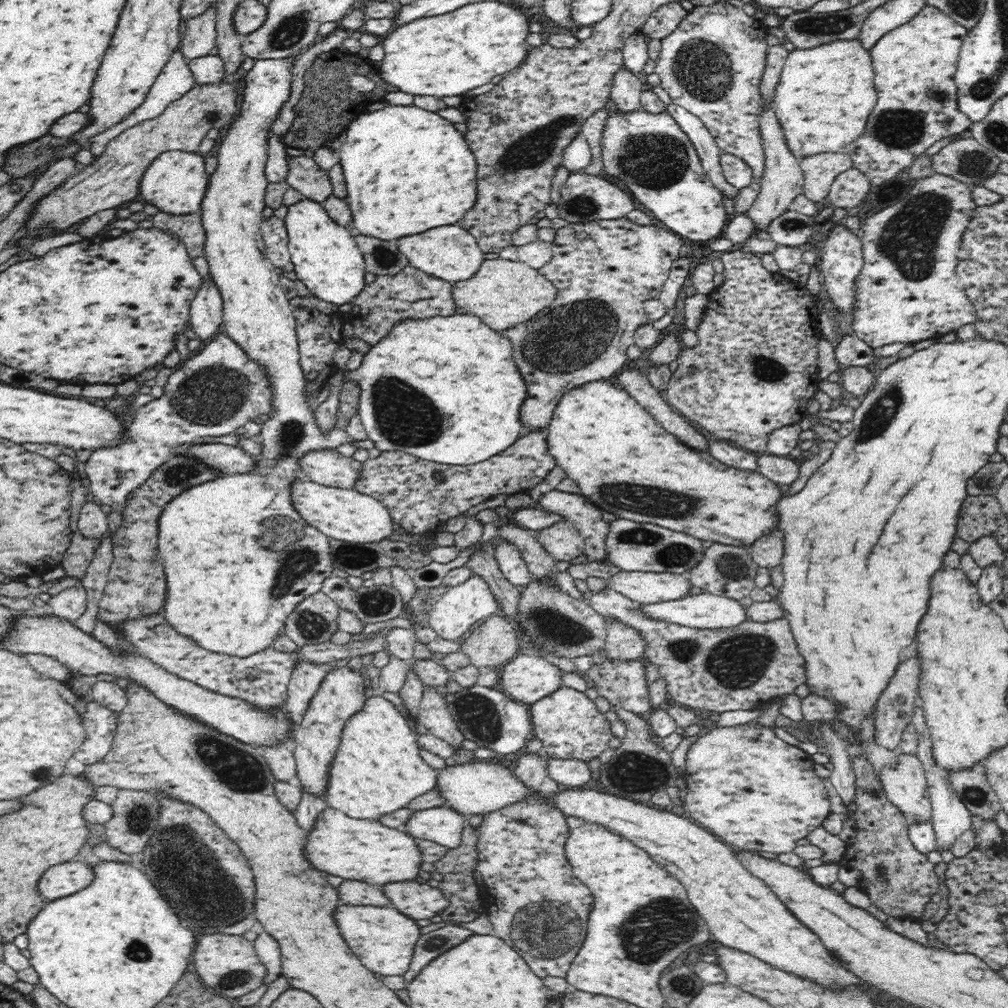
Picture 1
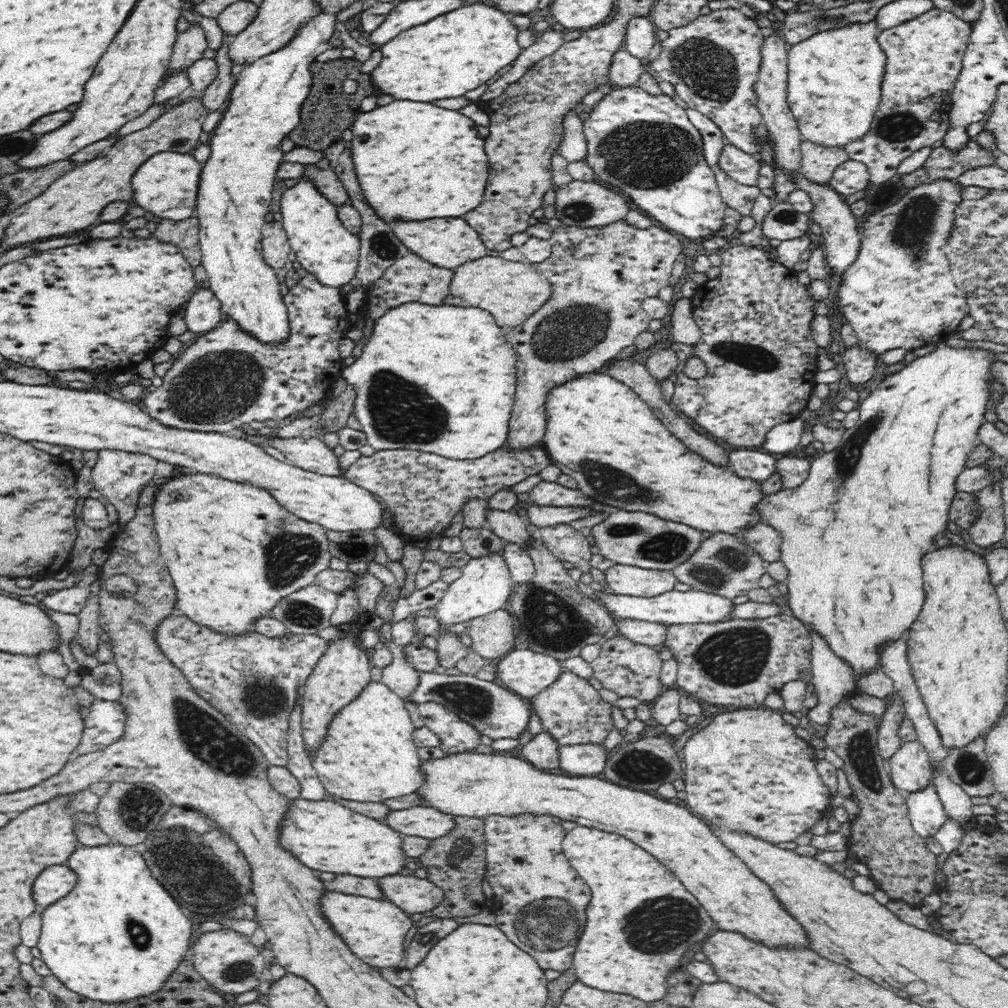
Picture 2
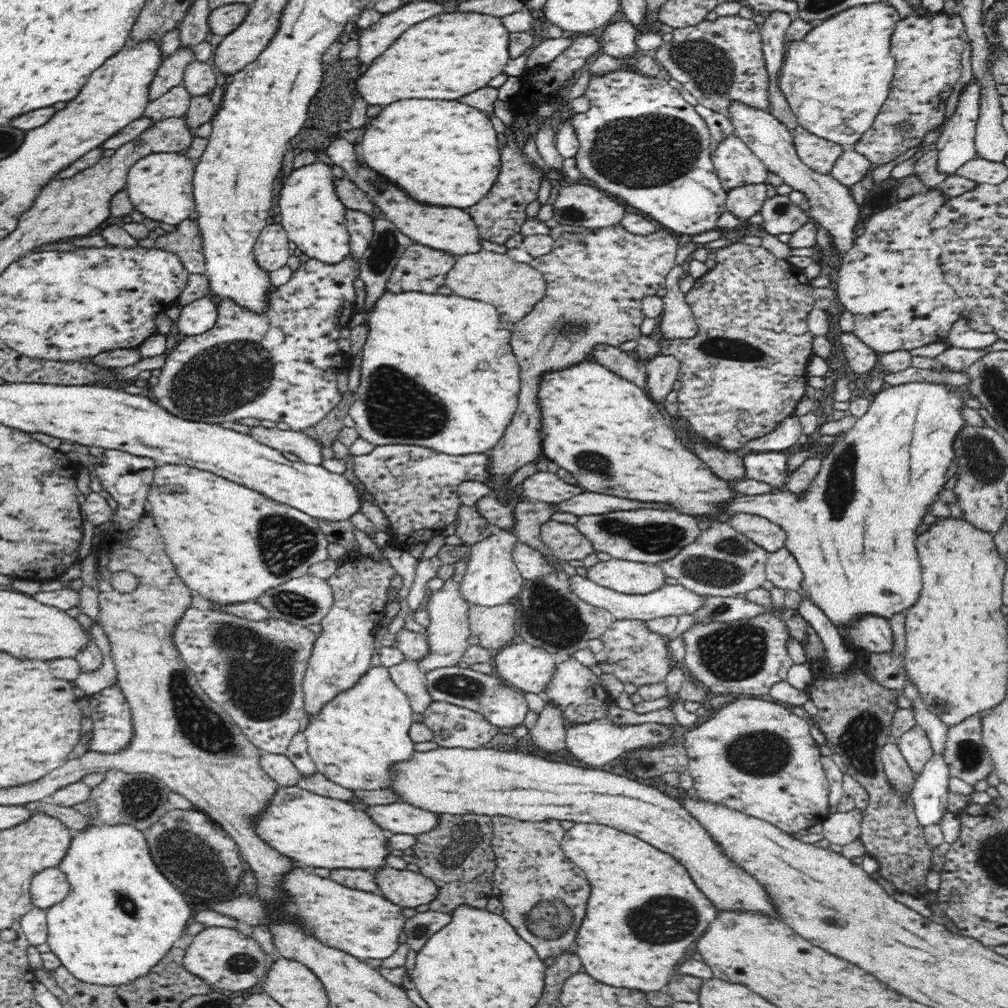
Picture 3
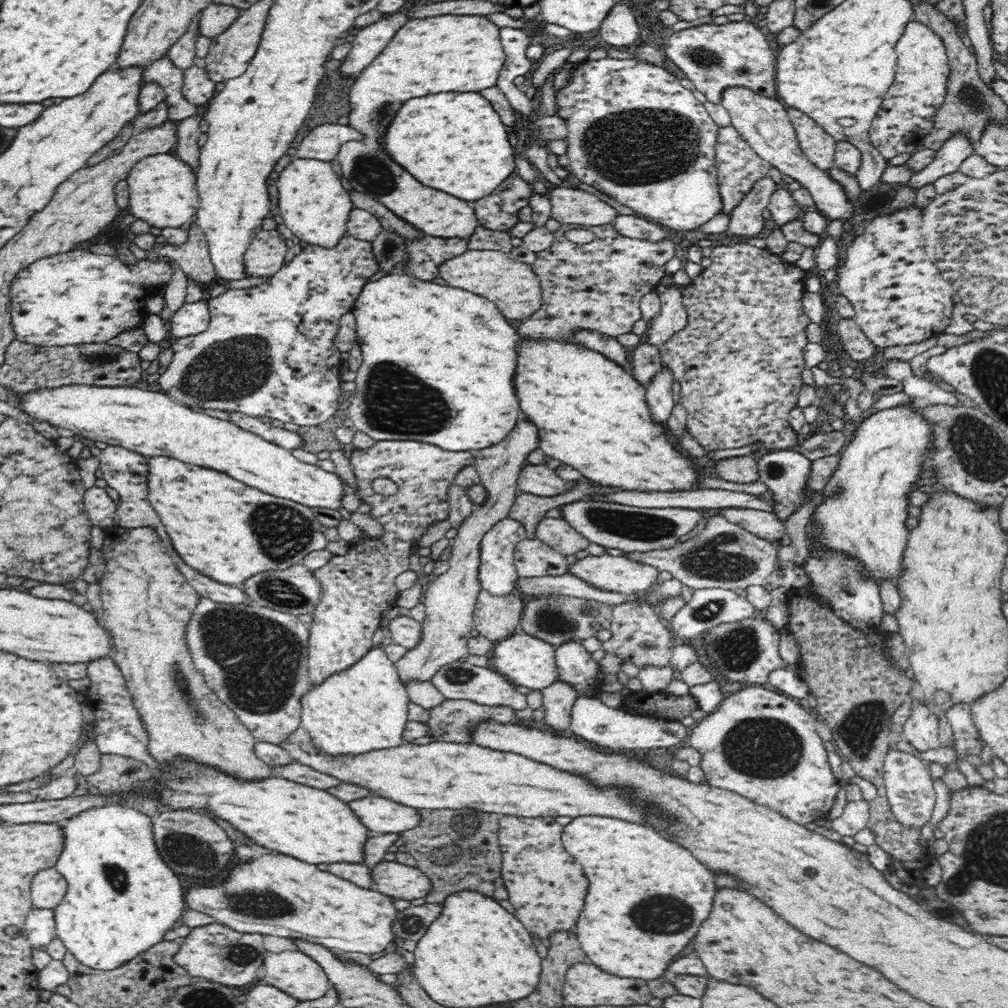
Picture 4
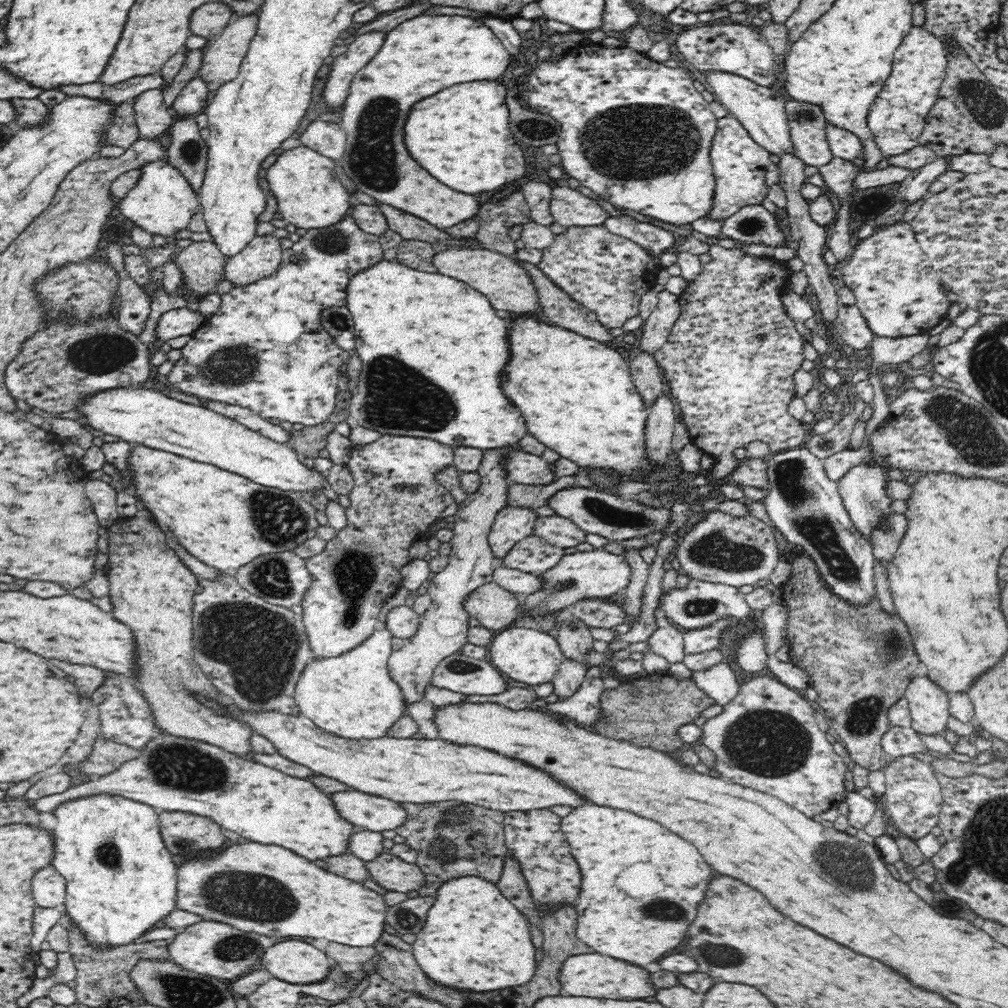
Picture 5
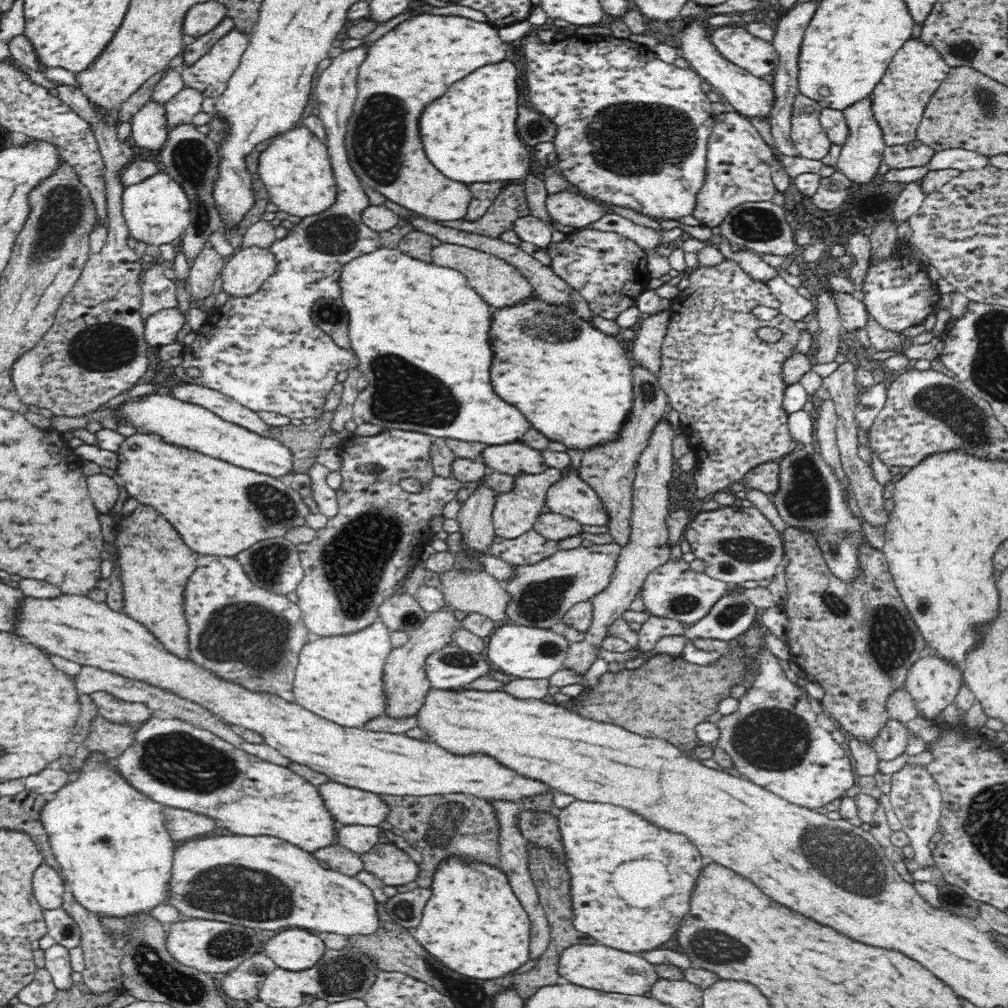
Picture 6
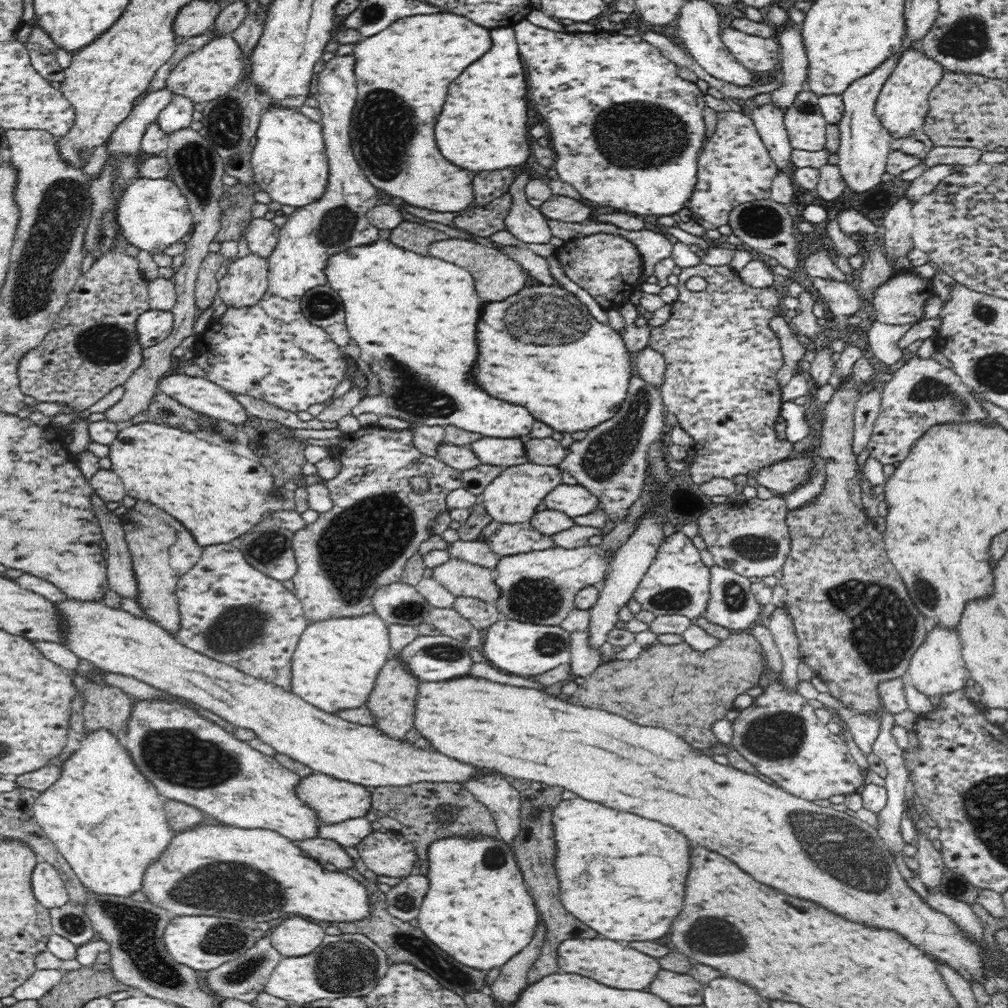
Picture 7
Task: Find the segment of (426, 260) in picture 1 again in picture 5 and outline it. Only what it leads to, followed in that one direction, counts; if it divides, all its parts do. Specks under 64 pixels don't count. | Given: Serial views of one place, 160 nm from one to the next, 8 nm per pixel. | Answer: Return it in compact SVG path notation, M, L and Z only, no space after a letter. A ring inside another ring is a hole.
M420 16L396 26L384 40L378 56L366 64L352 80L350 91L342 106L342 120L339 126L347 134L347 144L341 157L342 168L346 176L356 185L356 190L368 194L378 203L403 210L432 226L446 230L455 224L464 223L476 218L482 202L476 195L455 191L453 188L434 180L424 168L414 162L402 142L402 128L410 108L442 88L450 88L454 84L472 82L472 80L496 80L506 72L510 64L510 56L494 32L474 18L464 16Z

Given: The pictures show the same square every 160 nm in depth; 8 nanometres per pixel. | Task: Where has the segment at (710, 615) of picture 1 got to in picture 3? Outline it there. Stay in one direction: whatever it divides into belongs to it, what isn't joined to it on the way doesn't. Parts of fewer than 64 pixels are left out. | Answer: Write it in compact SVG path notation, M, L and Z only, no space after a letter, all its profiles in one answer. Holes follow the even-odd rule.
M579 575L570 577L569 583L578 598L604 611L608 611L613 619L618 620L643 620L646 622L655 618L664 618L667 616L679 617L684 614L694 617L695 612L702 608L704 602L704 596L693 590L684 588L680 584L664 585L662 588L648 594L624 594L616 592L611 588L600 586L596 582L592 582L592 580Z

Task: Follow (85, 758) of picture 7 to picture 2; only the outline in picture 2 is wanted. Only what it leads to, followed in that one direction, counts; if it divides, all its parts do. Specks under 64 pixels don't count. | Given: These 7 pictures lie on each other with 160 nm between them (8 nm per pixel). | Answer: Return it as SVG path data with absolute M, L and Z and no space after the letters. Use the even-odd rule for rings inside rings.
M114 843L97 847L78 844L66 864L78 876L76 886L58 902L40 909L42 926L36 948L52 976L71 992L103 1004L126 1004L158 994L190 948L194 937L192 922L148 872L146 861L136 847Z

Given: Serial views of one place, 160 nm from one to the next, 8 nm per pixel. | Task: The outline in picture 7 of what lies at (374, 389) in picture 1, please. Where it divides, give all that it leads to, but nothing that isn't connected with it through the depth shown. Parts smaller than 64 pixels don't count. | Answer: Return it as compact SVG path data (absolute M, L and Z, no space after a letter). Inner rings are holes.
M380 240L371 245L364 246L361 242L357 243L357 247L346 249L344 252L331 256L326 265L325 270L329 285L342 299L345 308L345 323L352 340L360 347L360 356L377 376L379 383L379 393L376 395L366 396L359 400L359 403L352 409L352 416L360 416L365 412L371 412L381 416L391 416L392 418L400 418L411 424L411 428L416 426L454 426L462 430L472 433L478 433L483 437L507 439L518 438L526 439L526 434L530 432L534 424L534 417L530 416L530 412L522 406L516 404L508 404L504 400L496 400L494 396L490 396L488 392L484 392L482 388L478 388L478 384L470 378L472 374L472 366L476 364L478 358L478 344L476 344L476 326L480 320L480 312L486 304L480 297L474 286L474 277L461 266L434 258L433 256L422 256L402 247L392 244L390 241Z

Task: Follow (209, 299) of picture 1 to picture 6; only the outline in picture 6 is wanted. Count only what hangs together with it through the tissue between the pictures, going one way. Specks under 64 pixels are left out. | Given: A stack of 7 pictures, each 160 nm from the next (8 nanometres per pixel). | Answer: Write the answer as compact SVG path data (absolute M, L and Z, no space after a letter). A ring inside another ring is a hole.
M177 307L162 309L145 322L145 339L150 346L162 347L176 342L178 332L187 323L187 315Z

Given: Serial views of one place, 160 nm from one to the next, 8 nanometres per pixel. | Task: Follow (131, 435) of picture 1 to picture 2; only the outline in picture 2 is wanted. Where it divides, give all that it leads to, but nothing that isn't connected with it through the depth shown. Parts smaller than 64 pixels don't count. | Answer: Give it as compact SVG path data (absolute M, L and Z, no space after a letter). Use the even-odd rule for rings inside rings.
M310 273L289 290L283 301L289 312L290 323L289 339L285 343L262 344L240 331L234 319L221 322L210 332L199 334L173 359L170 370L163 376L162 385L144 398L142 408L146 408L148 416L166 427L227 433L234 428L247 427L254 420L278 422L292 414L302 414L310 406L321 403L344 367L338 348L346 332L353 326L353 315L346 310L347 303L340 290L327 288ZM100 450L96 464L91 470L91 482L94 489L100 493L118 511L120 524L128 523L135 516L138 498L141 490L156 477L158 460L140 452L130 453L120 450Z

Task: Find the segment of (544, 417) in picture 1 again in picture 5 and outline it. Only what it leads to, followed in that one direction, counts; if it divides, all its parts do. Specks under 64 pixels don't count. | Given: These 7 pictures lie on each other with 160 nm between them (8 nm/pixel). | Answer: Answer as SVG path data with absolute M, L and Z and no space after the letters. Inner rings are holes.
M604 225L566 228L564 233L553 238L552 244L541 250L542 259L536 267L572 300L595 312L598 322L608 330L623 328L624 323L639 315L642 296L652 290L658 272L661 270L659 256L642 248L633 240L612 234ZM518 444L514 446L506 446L504 448L492 448L482 452L482 460L480 460L477 473L480 475L481 483L478 492L471 494L466 502L462 502L455 512L456 522L454 522L453 537L451 540L451 554L448 556L448 565L442 569L442 572L434 574L431 577L431 583L427 589L427 595L430 597L430 606L428 610L421 616L418 632L410 637L407 644L400 650L394 651L388 659L389 673L394 679L394 682L401 688L404 700L406 703L422 701L424 698L424 688L431 684L434 669L438 666L441 660L446 657L453 658L456 656L463 646L467 643L467 634L469 632L469 612L466 612L465 602L469 598L470 593L477 590L487 582L493 581L493 572L497 564L495 557L492 555L492 550L488 544L488 536L498 512L508 508L508 488L510 482L508 476L508 462L512 452L520 450Z

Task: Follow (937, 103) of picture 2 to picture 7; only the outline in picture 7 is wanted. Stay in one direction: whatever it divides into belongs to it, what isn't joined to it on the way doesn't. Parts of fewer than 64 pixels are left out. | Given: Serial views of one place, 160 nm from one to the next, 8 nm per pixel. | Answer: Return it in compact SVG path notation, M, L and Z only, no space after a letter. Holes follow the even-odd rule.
M913 48L903 51L875 104L875 113L879 121L890 131L894 140L922 133L929 108L928 96L940 83L945 72L945 68L937 60L930 59L924 53Z

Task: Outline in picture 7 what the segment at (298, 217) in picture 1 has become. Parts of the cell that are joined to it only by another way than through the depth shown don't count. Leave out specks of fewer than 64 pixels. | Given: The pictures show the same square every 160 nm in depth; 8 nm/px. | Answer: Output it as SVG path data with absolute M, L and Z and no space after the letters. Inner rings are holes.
M270 107L261 114L261 119L255 134L256 147L253 148L251 167L254 182L262 191L266 191L274 202L282 205L302 208L316 203L326 192L329 177L329 161L325 150L325 142L320 122L302 115L300 111L292 111L282 107Z

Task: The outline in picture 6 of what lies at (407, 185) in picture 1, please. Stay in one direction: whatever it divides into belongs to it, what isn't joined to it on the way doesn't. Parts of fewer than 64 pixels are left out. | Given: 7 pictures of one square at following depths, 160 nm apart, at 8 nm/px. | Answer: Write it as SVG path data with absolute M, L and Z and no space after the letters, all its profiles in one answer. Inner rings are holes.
M508 58L500 64L478 68L464 80L452 84L444 96L428 104L420 116L420 136L428 160L448 179L466 186L474 183L525 180L531 215L550 226L544 181L530 175L530 154L516 132L518 114L518 68Z

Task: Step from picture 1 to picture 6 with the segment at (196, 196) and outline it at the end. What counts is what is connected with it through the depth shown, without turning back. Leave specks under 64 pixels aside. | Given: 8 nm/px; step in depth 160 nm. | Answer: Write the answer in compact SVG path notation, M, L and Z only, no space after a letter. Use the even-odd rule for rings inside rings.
M159 170L150 178L126 187L122 194L122 214L132 238L148 244L176 243L191 222L191 202L182 185L169 174Z

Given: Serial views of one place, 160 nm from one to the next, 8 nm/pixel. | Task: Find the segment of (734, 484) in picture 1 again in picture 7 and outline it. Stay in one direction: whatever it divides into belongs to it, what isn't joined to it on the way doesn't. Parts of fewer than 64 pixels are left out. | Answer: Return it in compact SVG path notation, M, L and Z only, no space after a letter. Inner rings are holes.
M538 284L537 286L534 286L534 288L524 288L524 290L518 292L516 296L510 296L502 302L487 303L483 308L482 320L478 322L478 334L476 334L476 336L478 336L478 350L480 350L480 356L478 356L478 362L476 362L476 366L474 366L474 380L476 380L478 386L482 386L490 396L500 398L500 400L506 400L506 402L510 402L510 404L520 404L520 406L528 408L530 414L536 418L536 421L540 420L540 422L550 425L550 428L554 429L554 431L567 434L568 436L573 432L588 432L590 429L601 425L603 422L609 421L614 414L616 414L622 401L627 397L629 380L632 377L630 375L632 374L632 361L630 361L631 357L629 350L623 341L623 338L618 334L618 331L614 330L609 325L601 324L598 320L594 319L586 306L574 296L574 294L571 294L568 290L564 290L561 286L558 288L551 288L551 286ZM572 336L574 336L574 338L578 336L580 340L576 340L576 342L572 342L572 344L560 344L560 342L568 342Z

